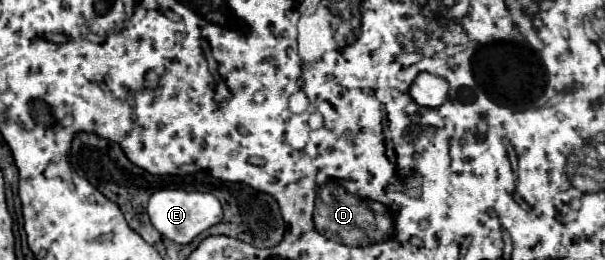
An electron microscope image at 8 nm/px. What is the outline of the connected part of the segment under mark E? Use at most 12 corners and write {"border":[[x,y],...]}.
{"border":[[158,190],[146,208],[152,226],[190,244],[220,224],[214,194]]}

